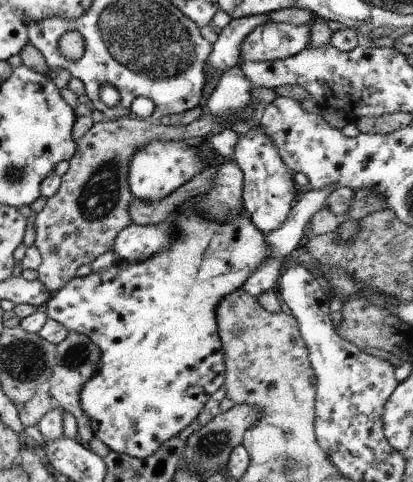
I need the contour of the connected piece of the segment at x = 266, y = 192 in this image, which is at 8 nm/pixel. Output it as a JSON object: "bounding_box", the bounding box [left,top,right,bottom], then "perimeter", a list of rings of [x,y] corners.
{"bounding_box":[231,124,295,234],"perimeter":[[[253,124],[251,129],[243,135],[238,132],[237,143],[233,147],[231,159],[237,164],[243,175],[241,185],[242,209],[246,212],[251,223],[263,234],[271,233],[277,229],[285,219],[291,201],[295,199],[294,171],[287,169],[287,165],[281,161],[274,141],[258,126]]]}

